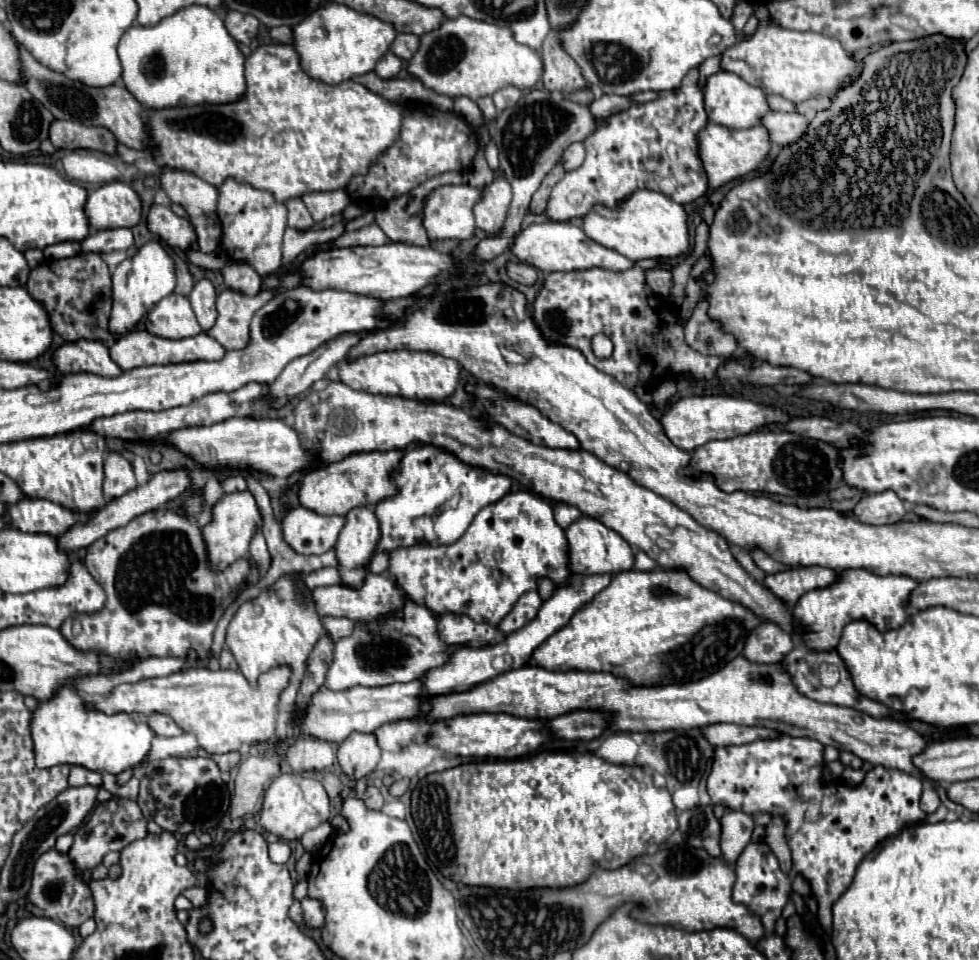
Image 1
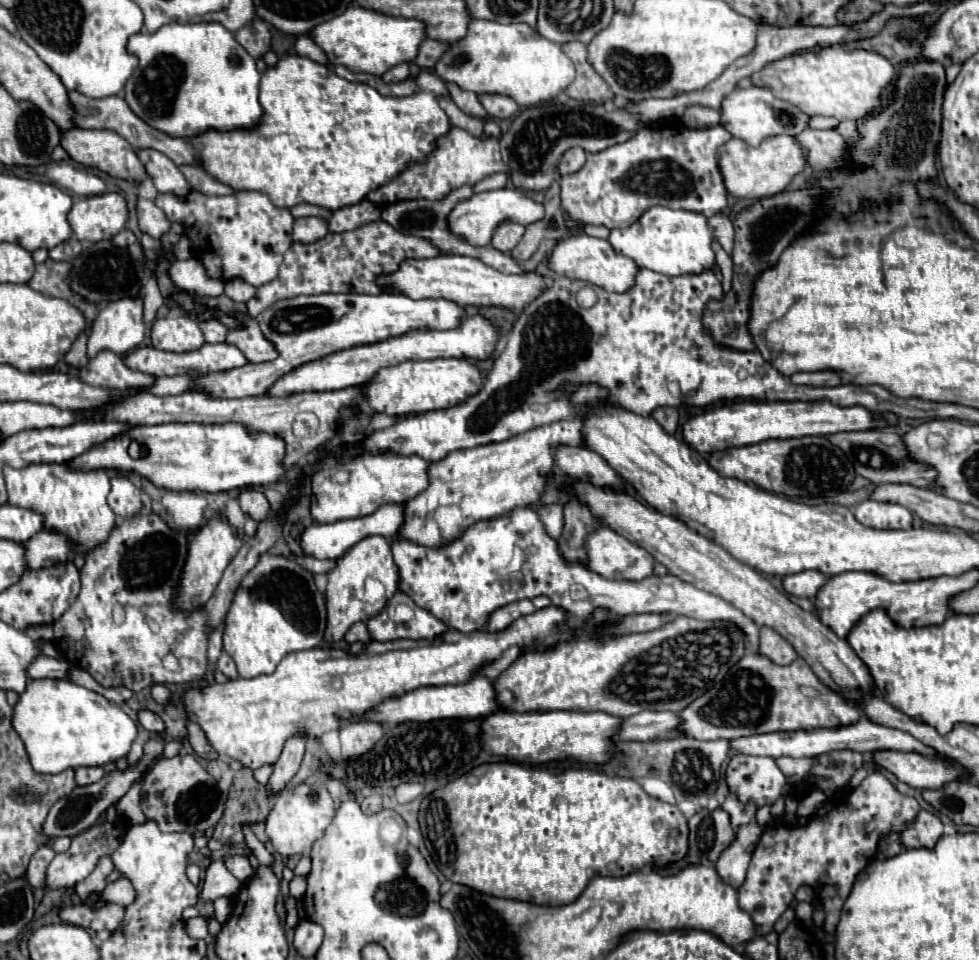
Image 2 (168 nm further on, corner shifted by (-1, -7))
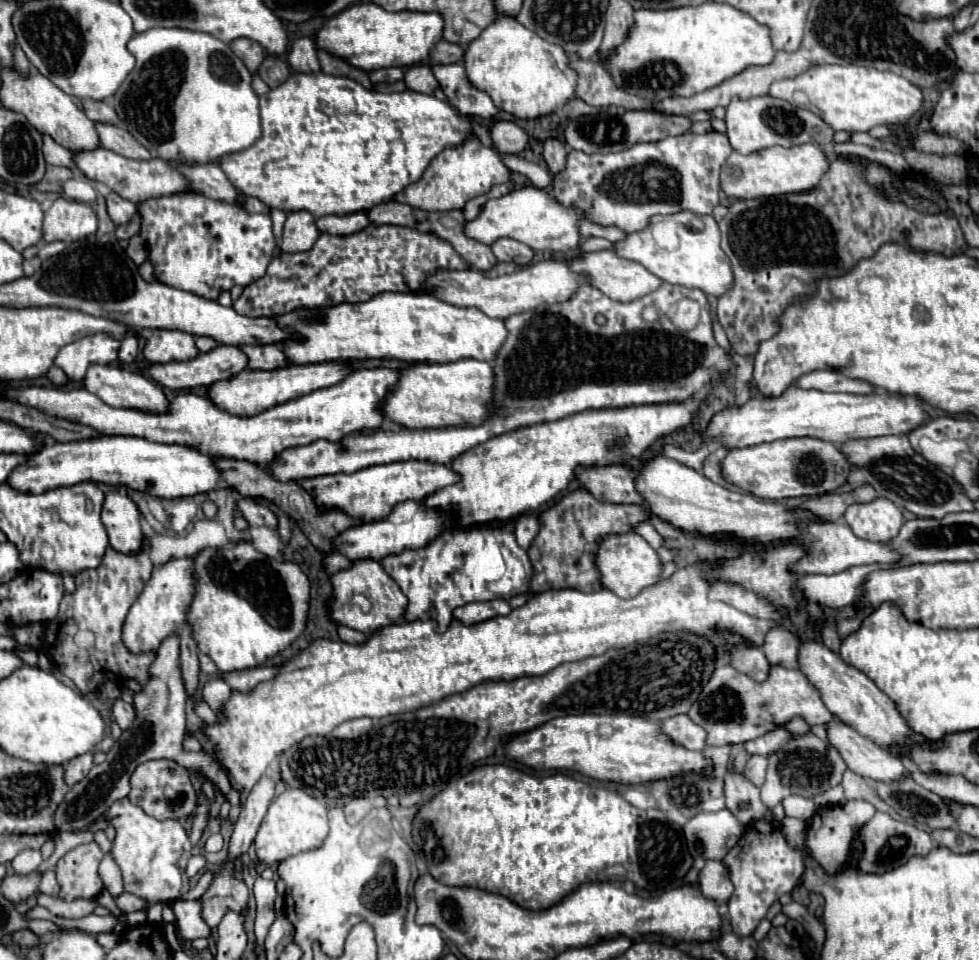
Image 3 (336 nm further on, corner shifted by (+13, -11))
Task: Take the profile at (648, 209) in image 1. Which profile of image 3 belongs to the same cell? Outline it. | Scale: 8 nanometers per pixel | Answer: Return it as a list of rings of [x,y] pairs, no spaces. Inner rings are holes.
[[[681,211],[673,215],[651,217],[645,229],[627,233],[625,239],[615,241],[613,253],[645,265],[645,269],[649,269],[649,273],[655,277],[661,277],[661,281],[683,287],[697,287],[703,293],[715,297],[725,293],[733,281],[729,259],[719,247],[719,227],[711,215],[699,217],[691,211]]]

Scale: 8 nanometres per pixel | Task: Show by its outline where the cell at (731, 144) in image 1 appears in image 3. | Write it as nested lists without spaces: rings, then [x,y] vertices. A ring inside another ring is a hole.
[[[813,143],[793,147],[773,145],[751,155],[741,155],[733,151],[721,167],[721,189],[731,199],[757,199],[783,193],[801,193],[813,189],[827,169],[829,161],[823,149]]]

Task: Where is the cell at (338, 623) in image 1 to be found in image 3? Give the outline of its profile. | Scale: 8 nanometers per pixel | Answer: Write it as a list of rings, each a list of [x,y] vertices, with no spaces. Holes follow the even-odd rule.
[[[343,625],[337,629],[337,633],[339,633],[339,639],[341,639],[341,641],[351,643],[351,645],[363,643],[363,641],[367,639],[365,633],[361,633],[361,631],[357,631],[357,629],[351,629],[351,627],[343,627]]]

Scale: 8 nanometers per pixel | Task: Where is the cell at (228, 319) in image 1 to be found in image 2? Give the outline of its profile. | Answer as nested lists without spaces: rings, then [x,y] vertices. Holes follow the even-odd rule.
[[[235,313],[235,319],[241,323],[241,327],[229,329],[227,343],[239,347],[251,363],[263,363],[277,357],[275,345],[265,339],[257,321],[253,321],[249,315],[243,313]]]

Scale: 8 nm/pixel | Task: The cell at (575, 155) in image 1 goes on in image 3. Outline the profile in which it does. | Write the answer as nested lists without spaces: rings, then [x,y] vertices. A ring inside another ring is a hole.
[[[559,139],[545,141],[543,157],[545,157],[545,163],[547,163],[551,175],[557,175],[557,173],[561,173],[561,169],[565,169],[567,155],[569,155],[569,151],[567,151],[563,141],[559,141]]]

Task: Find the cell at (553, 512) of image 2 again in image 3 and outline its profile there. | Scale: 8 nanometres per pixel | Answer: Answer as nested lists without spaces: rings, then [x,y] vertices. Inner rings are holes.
[[[519,515],[517,523],[515,523],[515,537],[517,543],[523,549],[529,549],[529,545],[533,543],[533,537],[537,537],[537,517],[535,515]]]

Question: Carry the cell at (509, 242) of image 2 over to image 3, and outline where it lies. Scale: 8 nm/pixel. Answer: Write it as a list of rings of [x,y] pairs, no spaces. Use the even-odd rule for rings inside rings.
[[[509,237],[497,239],[491,245],[491,251],[499,261],[513,261],[517,265],[527,265],[533,259],[533,251],[527,245],[515,241],[515,239],[509,239]]]

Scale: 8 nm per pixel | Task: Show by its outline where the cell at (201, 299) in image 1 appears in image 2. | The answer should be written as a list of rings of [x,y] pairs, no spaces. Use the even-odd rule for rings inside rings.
[[[217,319],[199,321],[199,327],[201,327],[207,343],[223,343],[225,337],[227,337],[227,327],[221,325]]]

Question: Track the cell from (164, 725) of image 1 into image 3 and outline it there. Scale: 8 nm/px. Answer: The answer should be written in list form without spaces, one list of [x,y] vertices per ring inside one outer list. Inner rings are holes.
[[[117,699],[117,701],[113,703],[113,715],[115,715],[117,725],[119,725],[123,731],[129,729],[129,725],[133,725],[133,721],[135,721],[135,709],[133,709],[133,705],[125,703],[123,699]]]

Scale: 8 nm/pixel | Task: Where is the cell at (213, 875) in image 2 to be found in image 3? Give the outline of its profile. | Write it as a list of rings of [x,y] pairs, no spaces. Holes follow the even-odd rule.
[[[201,899],[175,901],[173,911],[177,917],[175,925],[177,925],[181,939],[193,941],[197,937],[207,937],[211,933],[211,929],[207,927],[207,923],[201,917]]]

